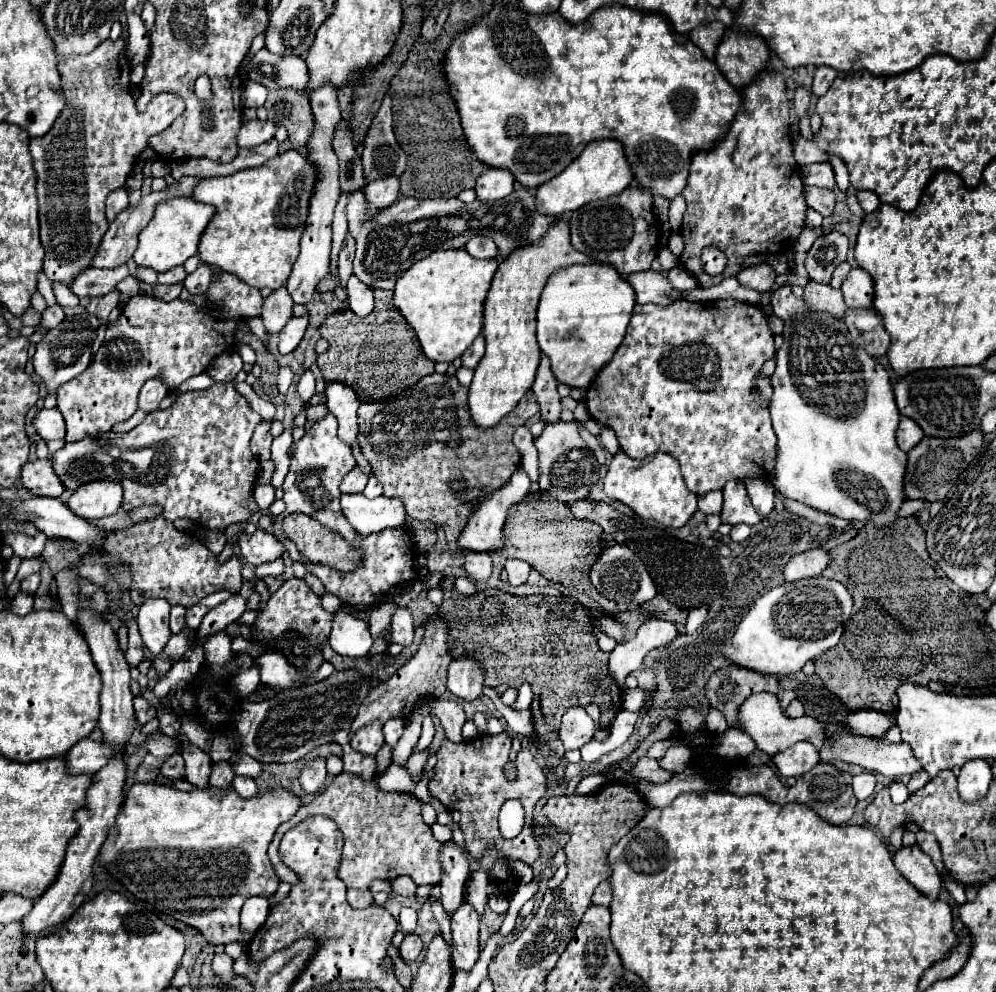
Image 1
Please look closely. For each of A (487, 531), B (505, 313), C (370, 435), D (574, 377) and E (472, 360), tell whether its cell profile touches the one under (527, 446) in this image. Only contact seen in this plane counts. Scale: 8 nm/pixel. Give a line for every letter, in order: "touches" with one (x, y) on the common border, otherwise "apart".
A: touches (526, 472)
B: apart
C: touches (515, 445)
D: apart
E: apart

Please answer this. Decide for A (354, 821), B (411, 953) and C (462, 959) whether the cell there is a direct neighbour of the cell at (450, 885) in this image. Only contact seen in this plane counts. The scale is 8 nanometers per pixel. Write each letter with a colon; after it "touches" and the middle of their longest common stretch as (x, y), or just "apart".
A: touches (440, 863)
B: apart
C: touches (458, 908)

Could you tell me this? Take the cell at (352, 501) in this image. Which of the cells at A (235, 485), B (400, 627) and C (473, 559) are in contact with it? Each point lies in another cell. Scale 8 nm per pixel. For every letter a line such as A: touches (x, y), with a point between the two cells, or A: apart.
A: apart
B: apart
C: apart

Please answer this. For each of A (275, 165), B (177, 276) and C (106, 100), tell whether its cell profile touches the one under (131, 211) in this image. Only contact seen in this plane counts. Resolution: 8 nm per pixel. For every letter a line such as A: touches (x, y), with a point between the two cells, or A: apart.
A: touches (194, 186)
B: apart
C: touches (99, 244)

